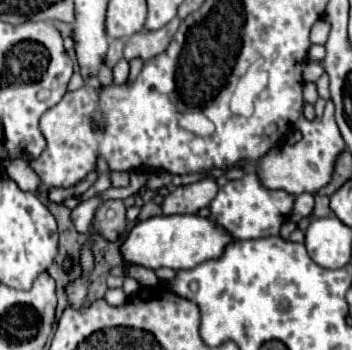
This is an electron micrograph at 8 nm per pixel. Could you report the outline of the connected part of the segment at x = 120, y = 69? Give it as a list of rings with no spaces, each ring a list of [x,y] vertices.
[[[119,59],[113,67],[113,81],[123,83],[123,81],[127,81],[127,77],[129,77],[129,63],[125,59]]]

